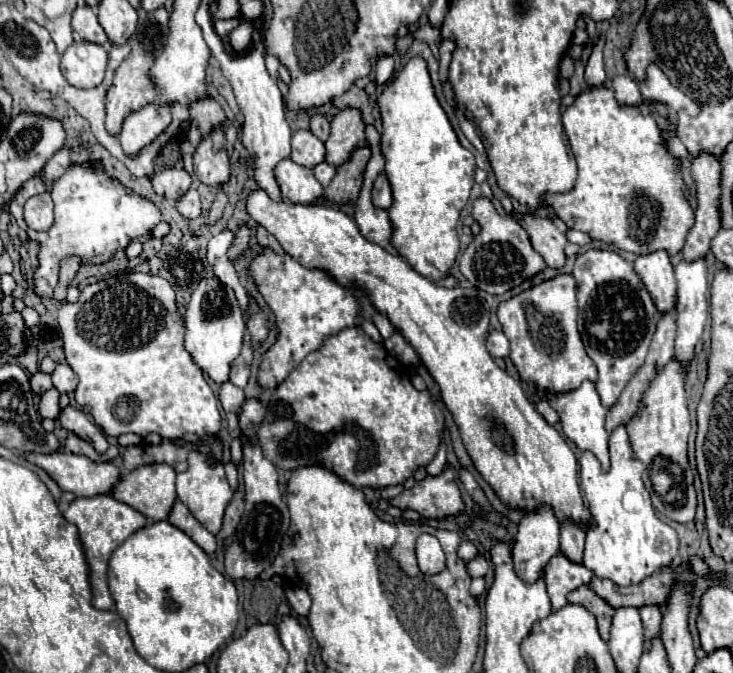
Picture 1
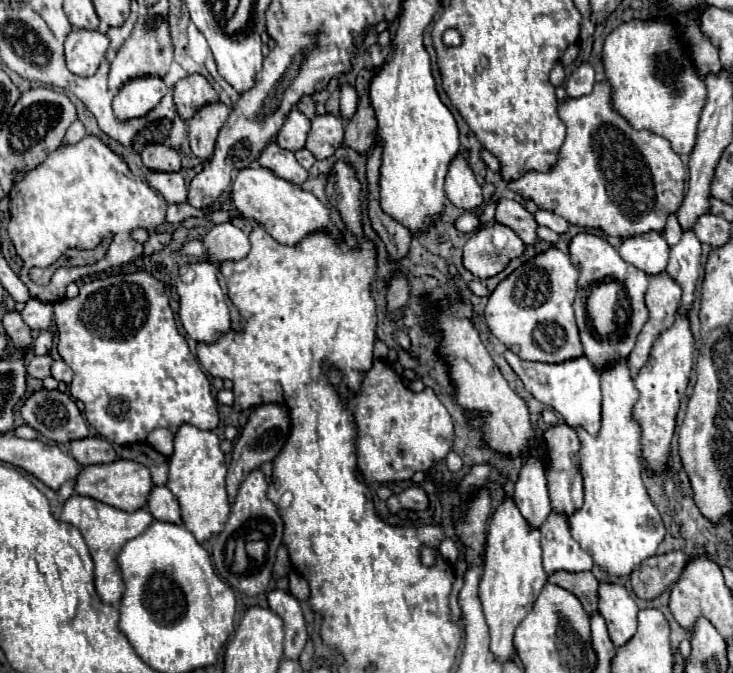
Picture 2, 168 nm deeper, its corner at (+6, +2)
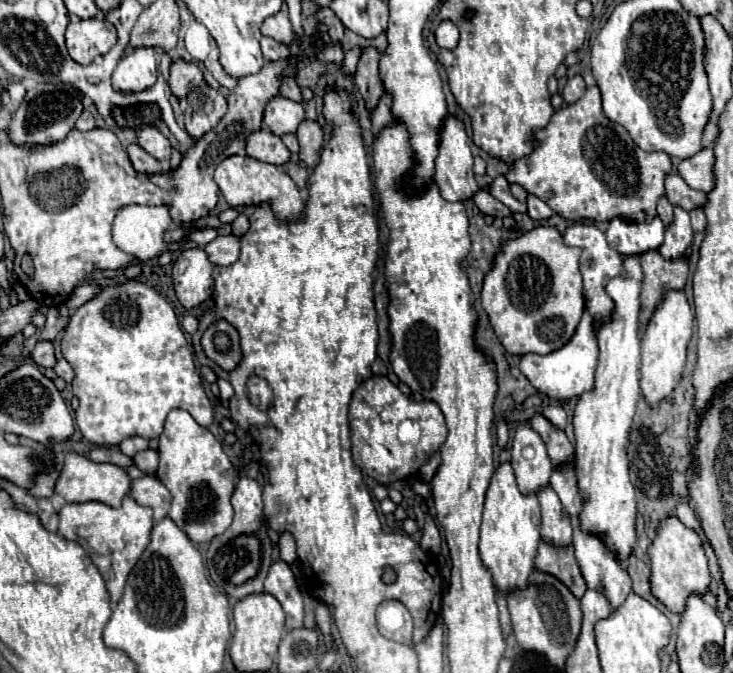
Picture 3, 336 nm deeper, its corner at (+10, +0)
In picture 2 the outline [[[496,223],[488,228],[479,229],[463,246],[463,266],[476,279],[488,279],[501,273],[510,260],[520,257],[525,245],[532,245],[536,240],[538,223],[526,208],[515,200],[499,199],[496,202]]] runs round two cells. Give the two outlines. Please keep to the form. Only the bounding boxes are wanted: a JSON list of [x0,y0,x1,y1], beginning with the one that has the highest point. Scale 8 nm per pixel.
[[496,199,538,245],[463,223,524,279]]

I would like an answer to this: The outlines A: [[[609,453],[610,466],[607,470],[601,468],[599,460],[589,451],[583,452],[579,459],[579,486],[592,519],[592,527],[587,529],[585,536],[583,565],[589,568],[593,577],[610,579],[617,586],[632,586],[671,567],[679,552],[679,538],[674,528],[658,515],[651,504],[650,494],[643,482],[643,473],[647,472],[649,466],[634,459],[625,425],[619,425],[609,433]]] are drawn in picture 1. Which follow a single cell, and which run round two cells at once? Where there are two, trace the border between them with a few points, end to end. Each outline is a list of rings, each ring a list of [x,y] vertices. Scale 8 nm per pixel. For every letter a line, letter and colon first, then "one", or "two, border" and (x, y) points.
A: one

